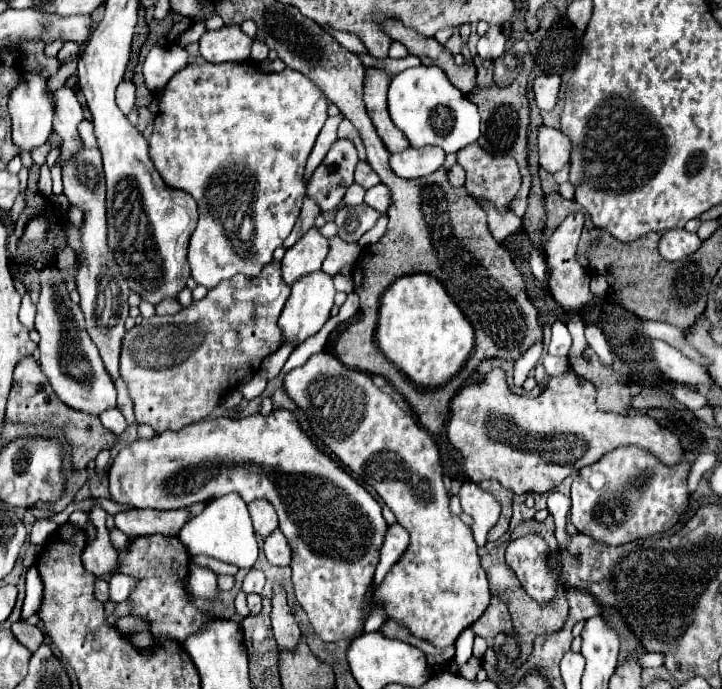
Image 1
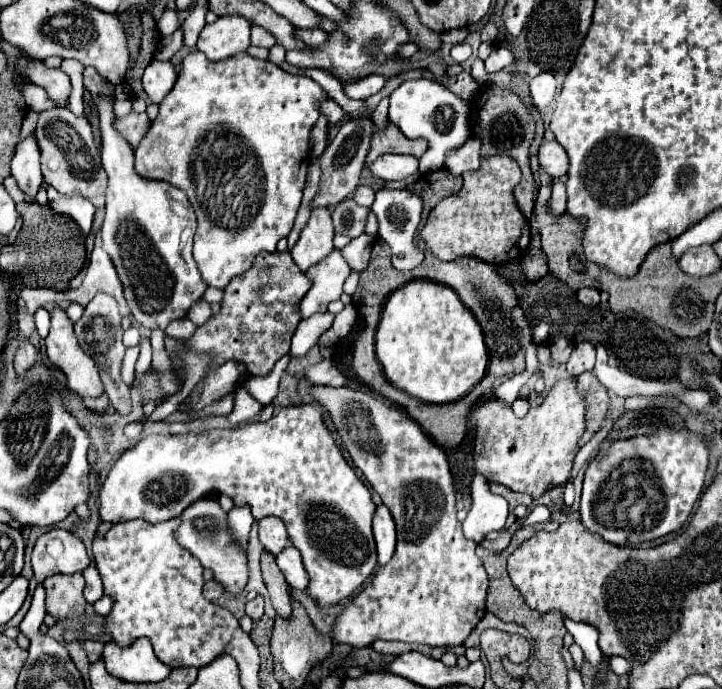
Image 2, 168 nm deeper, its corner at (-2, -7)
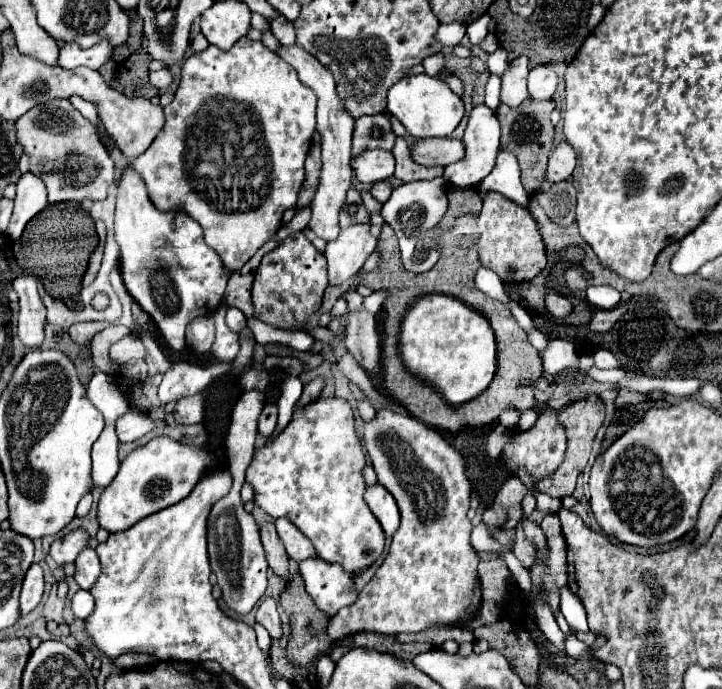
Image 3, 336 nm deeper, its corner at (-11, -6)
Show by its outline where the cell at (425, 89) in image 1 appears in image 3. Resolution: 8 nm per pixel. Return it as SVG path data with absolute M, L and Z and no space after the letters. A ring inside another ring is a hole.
M427 74L405 76L397 84L393 84L389 88L387 110L415 138L433 138L433 136L445 138L445 136L451 136L451 132L457 128L457 124L461 122L461 118L465 114L463 100L441 78L433 78L433 76L427 76Z

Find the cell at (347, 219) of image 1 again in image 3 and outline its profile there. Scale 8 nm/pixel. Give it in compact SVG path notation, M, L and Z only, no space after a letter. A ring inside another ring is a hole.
M355 188L347 190L343 208L339 212L339 224L341 228L349 228L353 224L367 224L369 222L369 212L361 202L361 196Z

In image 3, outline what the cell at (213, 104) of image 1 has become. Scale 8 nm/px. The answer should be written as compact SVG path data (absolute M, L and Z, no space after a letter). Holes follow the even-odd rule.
M243 36L227 52L217 46L209 46L207 50L195 52L185 60L183 72L181 72L181 82L175 92L175 100L169 106L165 106L167 122L165 122L163 130L157 134L153 144L141 156L137 156L133 160L131 166L143 178L143 182L147 186L147 194L149 194L151 202L155 204L155 208L165 210L165 212L169 212L169 210L187 212L191 218L195 218L201 224L205 242L219 254L223 266L231 268L231 270L239 270L271 236L277 234L277 230L281 228L285 210L295 208L297 192L305 180L303 162L307 156L307 148L311 146L311 136L315 132L315 106L317 106L317 98L311 92L311 88L307 88L303 82L299 82L295 70L285 60L281 60L275 52L267 50L261 42L253 42L247 36Z

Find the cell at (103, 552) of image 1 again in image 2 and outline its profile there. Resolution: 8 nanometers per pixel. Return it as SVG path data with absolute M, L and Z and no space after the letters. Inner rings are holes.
M50 529L38 537L36 551L32 551L32 569L38 583L56 573L78 573L88 565L90 557L84 543L66 529Z

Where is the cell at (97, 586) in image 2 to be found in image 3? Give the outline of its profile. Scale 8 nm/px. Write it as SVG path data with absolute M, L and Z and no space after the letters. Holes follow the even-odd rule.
M91 546L83 548L75 560L75 576L73 576L79 588L91 590L91 584L95 584L95 580L99 578L99 572L101 572L101 564L99 564L97 552Z

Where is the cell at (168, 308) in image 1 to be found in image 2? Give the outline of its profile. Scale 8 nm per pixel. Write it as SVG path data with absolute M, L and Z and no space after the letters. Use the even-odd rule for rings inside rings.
M188 317L176 319L166 327L166 335L176 337L176 339L190 339L194 331L196 331L196 325Z

